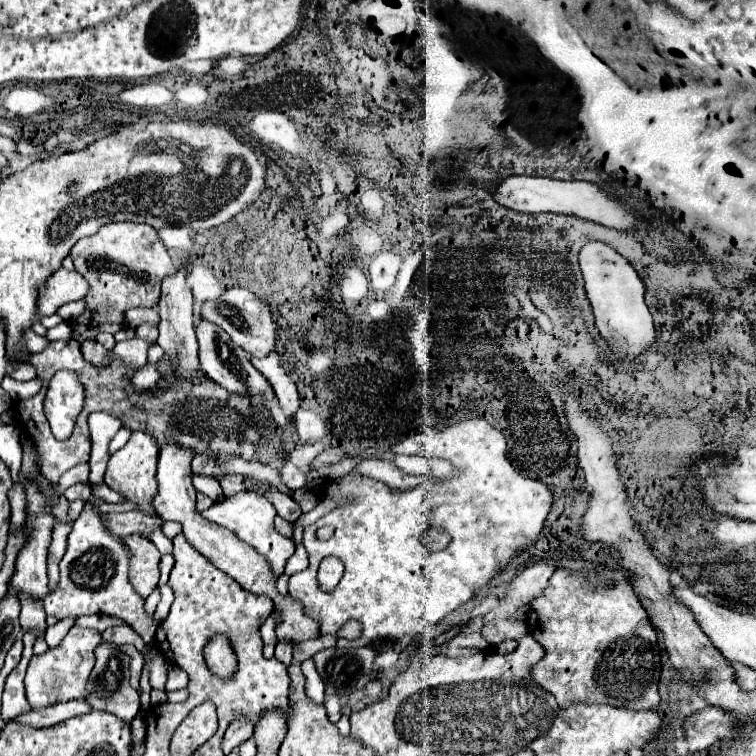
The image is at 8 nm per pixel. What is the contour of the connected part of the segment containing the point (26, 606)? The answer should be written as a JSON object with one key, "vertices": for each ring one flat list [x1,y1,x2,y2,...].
{"vertices":[[16,591,20,603,22,603,22,613,20,613,20,625,24,629,36,629,36,637,44,635,46,629,46,613,44,613,44,601,34,599,28,593]]}

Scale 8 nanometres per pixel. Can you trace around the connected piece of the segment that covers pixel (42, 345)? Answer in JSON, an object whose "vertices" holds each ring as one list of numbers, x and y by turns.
{"vertices":[[30,329,24,331,24,339,26,339,26,345,28,345,30,353,40,353,40,351,44,351,50,345,50,341,46,337,40,337,40,335,36,335]]}

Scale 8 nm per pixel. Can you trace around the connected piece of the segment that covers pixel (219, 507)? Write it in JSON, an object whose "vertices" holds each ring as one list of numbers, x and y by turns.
{"vertices":[[244,491,244,493,238,493,234,497,226,497,224,501,220,503,214,503,210,509,202,511,202,515,212,521,212,523,218,523,230,531,234,531,242,541,250,543,254,549,258,549,266,559,268,563,272,563,272,569,276,571,276,577,284,573,284,565,286,561,290,559,290,555,294,553,294,543,292,539,286,539,282,537,276,529,274,529,274,517,276,517,276,509,274,505,266,499,266,497,260,497,252,491]]}

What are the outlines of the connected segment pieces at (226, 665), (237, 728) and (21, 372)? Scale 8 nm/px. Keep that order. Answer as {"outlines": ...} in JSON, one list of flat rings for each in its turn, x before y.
{"outlines":[[[216,635,208,647,204,649,204,657,206,657,206,663,208,667,220,675,220,677,228,677,232,675,232,671,236,669,236,657,234,657,234,651,230,649,230,643,228,639]],[[234,719,228,729,226,729,226,735,224,735,224,741,222,741,222,751,224,753,230,753,234,747,238,747,242,741,250,739,254,733,254,725,252,721,248,719]],[[22,363,16,369,10,371,8,375,19,381,29,381,36,377,36,369,31,364]]]}

